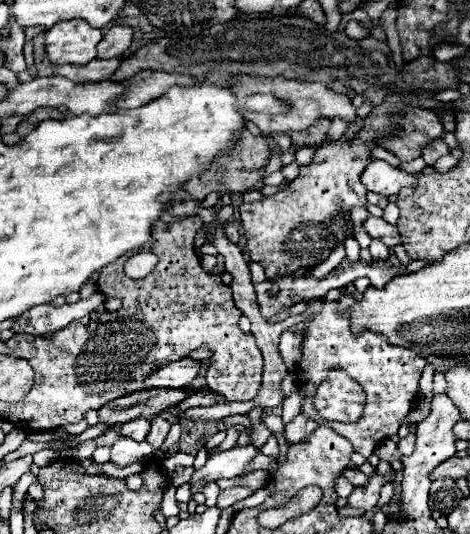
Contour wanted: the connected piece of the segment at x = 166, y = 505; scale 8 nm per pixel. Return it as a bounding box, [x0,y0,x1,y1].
[161,486,179,518]

